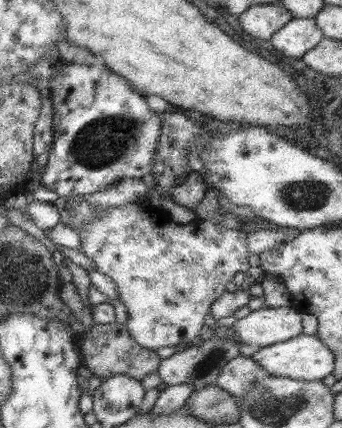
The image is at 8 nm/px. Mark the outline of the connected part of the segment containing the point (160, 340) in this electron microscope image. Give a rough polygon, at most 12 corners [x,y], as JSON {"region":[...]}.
{"region":[[140,200],[79,251],[152,351],[196,338],[249,267],[244,231]]}

